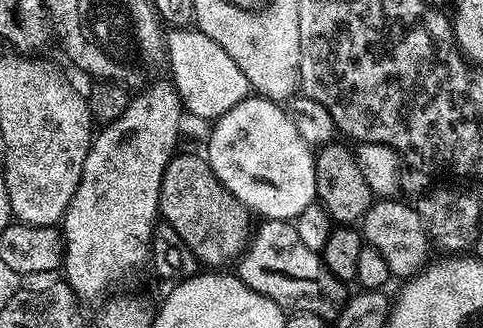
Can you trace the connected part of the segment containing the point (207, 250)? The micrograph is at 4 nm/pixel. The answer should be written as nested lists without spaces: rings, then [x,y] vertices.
[[[180,151],[172,156],[169,166],[163,175],[161,182],[161,194],[159,195],[159,216],[177,234],[181,234],[181,242],[193,250],[193,254],[199,259],[200,265],[208,269],[215,270],[220,266],[236,259],[242,253],[249,242],[249,233],[252,231],[253,224],[250,224],[249,213],[243,204],[237,202],[229,190],[215,177],[213,170],[208,166],[206,159],[202,155],[190,156],[189,153]]]

